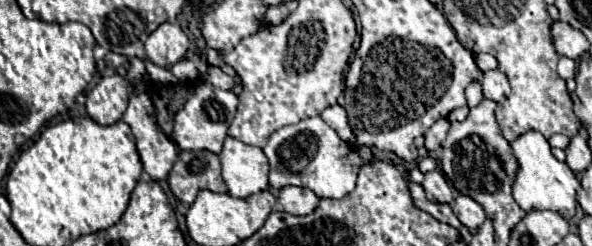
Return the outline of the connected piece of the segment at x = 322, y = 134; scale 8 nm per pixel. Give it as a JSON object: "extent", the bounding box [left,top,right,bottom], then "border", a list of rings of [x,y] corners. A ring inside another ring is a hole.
{"extent":[264,116,364,198],"border":[[[320,116],[276,130],[264,146],[264,154],[270,160],[272,188],[280,190],[286,186],[302,186],[312,190],[318,198],[342,198],[352,192],[356,186],[356,176],[364,164],[358,150],[344,142]]]}

